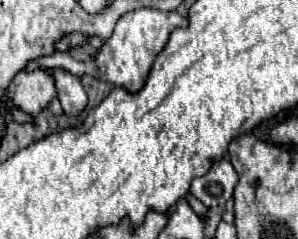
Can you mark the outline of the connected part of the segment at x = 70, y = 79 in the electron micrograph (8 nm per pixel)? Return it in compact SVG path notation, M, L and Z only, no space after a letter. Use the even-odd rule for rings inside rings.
M46 70L48 74L52 74L56 78L56 86L58 86L58 100L62 102L62 108L66 114L78 116L86 104L86 92L82 88L82 82L78 76L72 76L66 70Z

